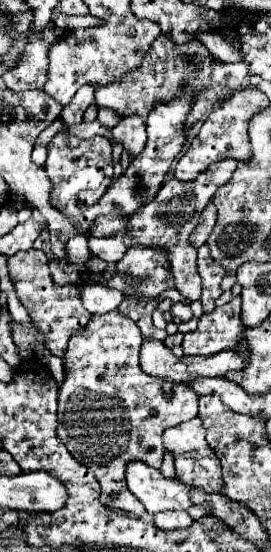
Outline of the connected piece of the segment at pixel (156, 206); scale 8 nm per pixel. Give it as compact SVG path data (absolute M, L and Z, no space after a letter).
M224 159L220 163L210 165L194 181L178 181L178 179L166 181L160 187L158 195L148 205L140 207L132 215L130 223L134 223L134 235L130 235L130 239L126 239L126 235L114 235L114 237L102 237L102 239L90 237L88 245L90 245L92 255L104 259L106 263L116 263L126 253L126 247L130 247L134 243L150 245L154 249L166 247L170 251L170 259L168 261L170 261L170 271L172 271L174 281L176 281L176 289L188 301L200 299L200 275L198 275L198 267L196 267L196 249L190 247L188 235L196 227L200 213L204 211L204 207L208 205L208 201L216 193L216 189L232 177L232 173L236 171L236 165L238 165L238 161Z

